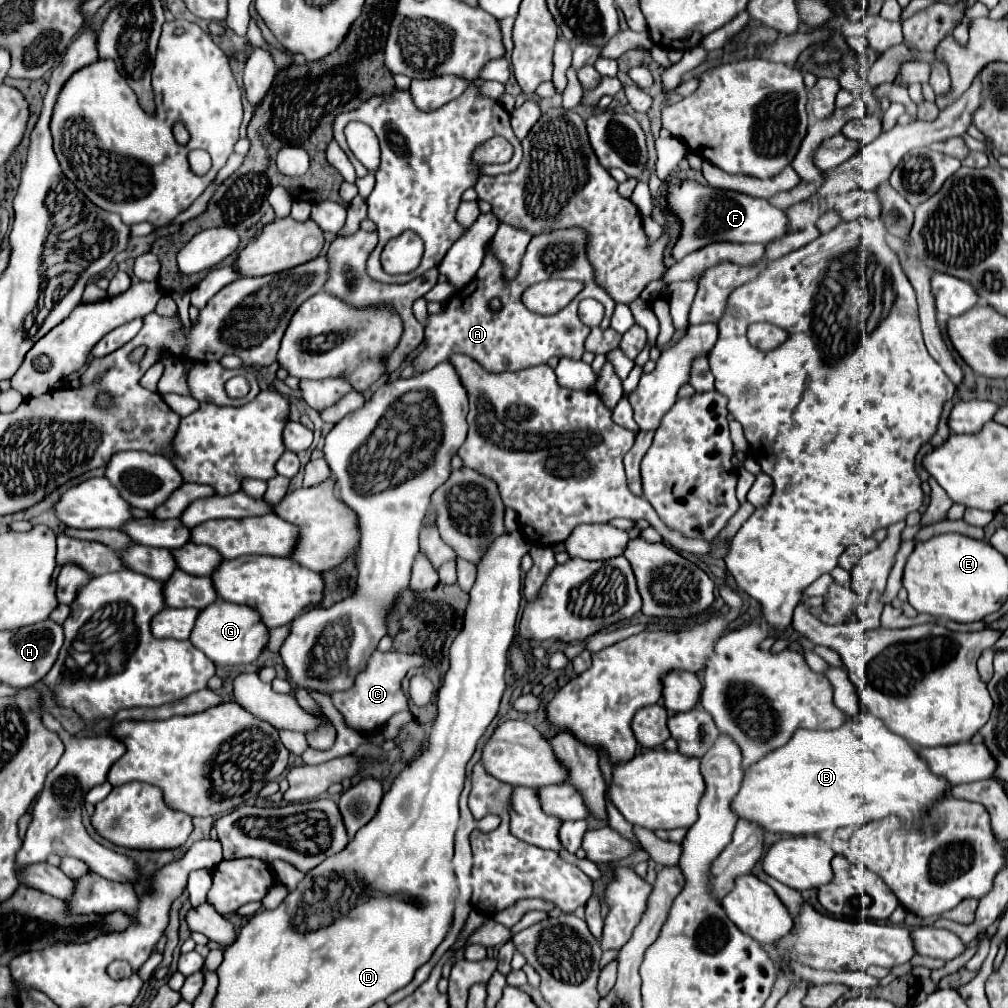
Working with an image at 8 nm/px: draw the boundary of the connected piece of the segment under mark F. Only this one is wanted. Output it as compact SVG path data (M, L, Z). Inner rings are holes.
M681 181L667 189L669 211L681 221L681 233L675 241L671 255L681 261L687 253L693 253L709 243L731 241L731 243L769 243L787 233L787 217L781 209L775 209L765 199L757 199L745 193L711 189L697 181Z

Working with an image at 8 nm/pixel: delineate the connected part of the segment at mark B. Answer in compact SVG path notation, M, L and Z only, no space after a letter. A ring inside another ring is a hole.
M861 702L860 706L864 716L861 723L845 721L839 729L831 731L799 729L783 747L773 749L755 761L743 775L741 789L731 801L731 811L737 819L745 819L761 829L787 835L815 835L821 831L835 831L837 827L861 827L863 823L889 813L899 813L905 821L919 825L933 807L935 799L943 797L949 785L939 781L939 777L927 769L927 763L919 757L915 745L891 733Z

